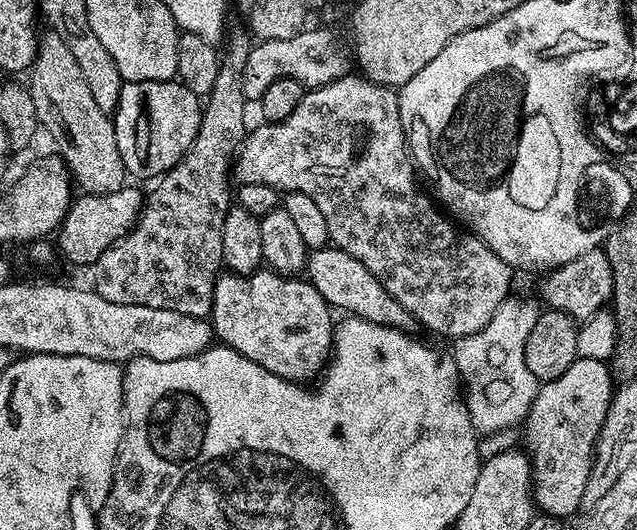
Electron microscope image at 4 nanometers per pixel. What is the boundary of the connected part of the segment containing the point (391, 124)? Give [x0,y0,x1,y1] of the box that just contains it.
[232,76,512,340]

